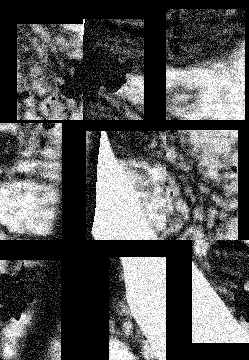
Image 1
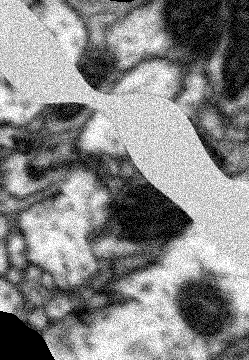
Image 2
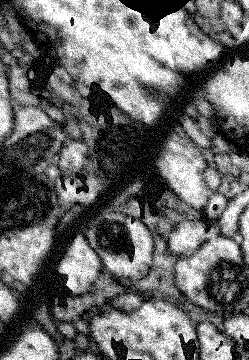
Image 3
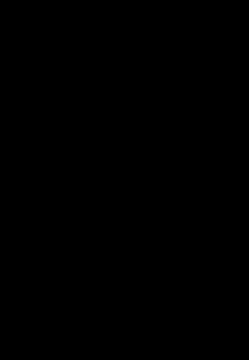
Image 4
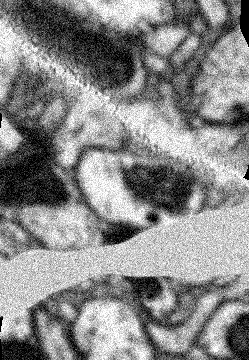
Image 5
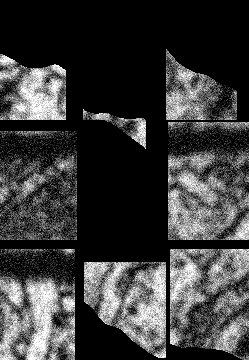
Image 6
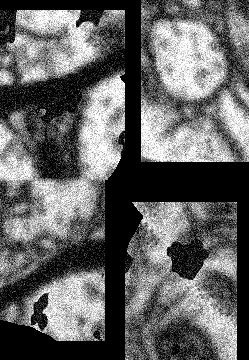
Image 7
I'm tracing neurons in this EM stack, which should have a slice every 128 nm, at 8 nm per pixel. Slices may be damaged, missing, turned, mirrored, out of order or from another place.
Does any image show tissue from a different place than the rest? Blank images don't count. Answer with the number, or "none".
6

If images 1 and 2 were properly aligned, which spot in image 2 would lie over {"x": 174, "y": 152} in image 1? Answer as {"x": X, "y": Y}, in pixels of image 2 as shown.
{"x": 99, "y": 285}

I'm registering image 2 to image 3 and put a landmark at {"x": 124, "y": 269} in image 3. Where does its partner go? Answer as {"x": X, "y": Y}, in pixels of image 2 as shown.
{"x": 0, "y": 173}

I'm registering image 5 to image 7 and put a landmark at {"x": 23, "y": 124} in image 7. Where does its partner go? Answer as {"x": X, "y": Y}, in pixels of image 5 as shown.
{"x": 50, "y": 14}

